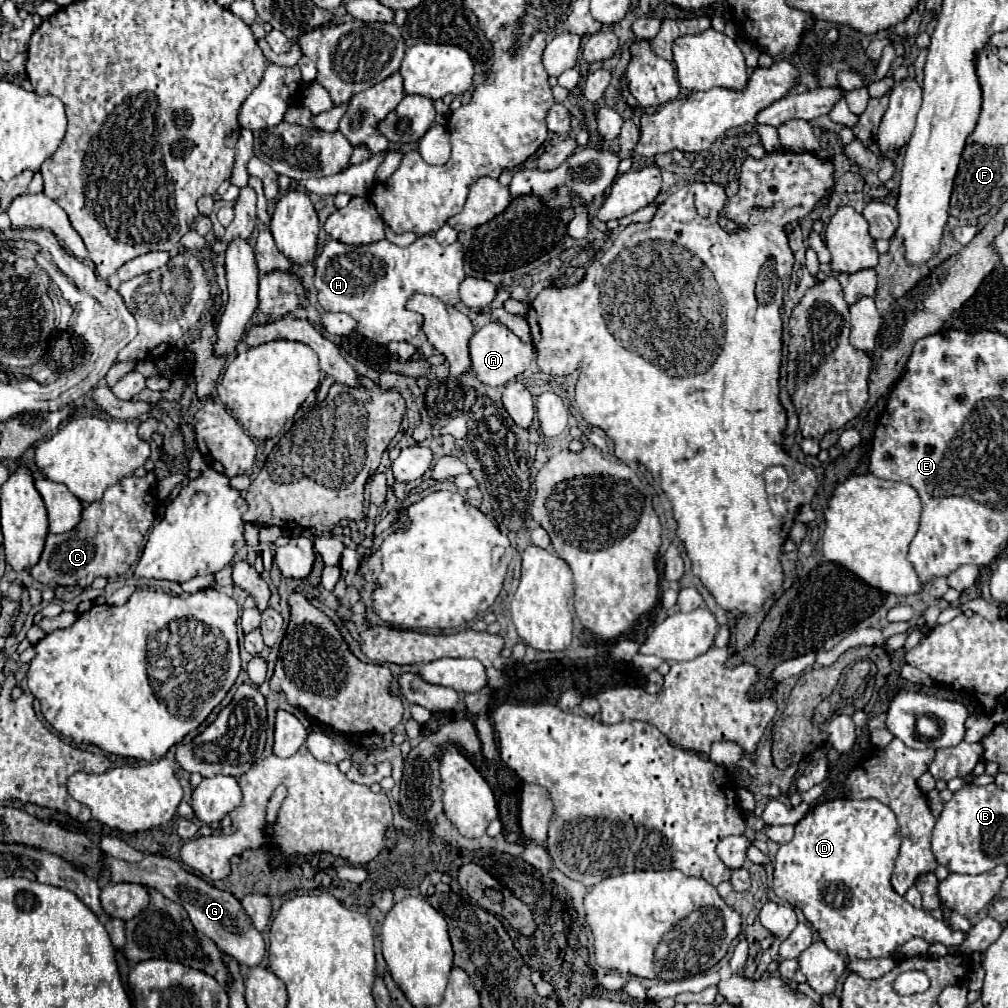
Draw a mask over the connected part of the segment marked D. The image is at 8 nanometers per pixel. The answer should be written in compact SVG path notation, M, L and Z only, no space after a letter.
M834 799L812 807L806 817L796 825L794 839L780 847L774 861L774 893L798 907L812 923L812 929L824 939L826 947L840 953L846 959L854 957L888 957L914 937L922 937L928 943L942 943L946 947L960 945L966 933L950 931L942 919L934 919L928 911L914 909L904 897L900 897L892 885L890 875L900 849L900 829L890 807L876 799Z

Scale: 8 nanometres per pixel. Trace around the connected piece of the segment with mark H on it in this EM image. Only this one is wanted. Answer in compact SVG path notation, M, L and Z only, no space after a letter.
M422 235L418 237L410 247L398 247L388 243L386 239L370 245L358 245L350 247L338 241L328 241L322 249L322 253L316 257L316 279L314 287L318 291L318 303L324 311L340 311L348 313L356 319L356 331L380 345L386 345L390 341L410 341L418 331L422 319L414 315L412 311L406 311L406 299L418 291L426 295L434 295L442 299L446 305L460 303L460 283L466 279L464 275L464 251L462 245L456 241L452 245L440 245L434 235Z

